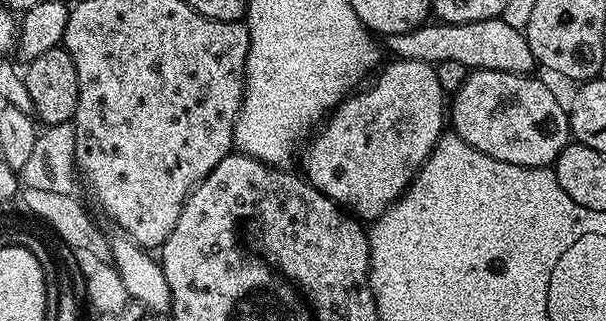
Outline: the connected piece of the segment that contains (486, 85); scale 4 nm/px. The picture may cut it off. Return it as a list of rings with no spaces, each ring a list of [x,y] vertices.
[[[475,69],[467,72],[464,87],[460,87],[458,93],[453,94],[451,103],[448,105],[448,121],[452,124],[453,132],[458,134],[460,139],[464,139],[464,143],[468,143],[472,147],[476,147],[476,151],[480,151],[484,155],[488,155],[492,159],[500,159],[504,163],[512,163],[513,165],[523,165],[524,167],[532,167],[533,169],[544,169],[553,166],[558,157],[564,151],[564,147],[571,144],[572,134],[570,131],[570,114],[567,106],[558,102],[558,97],[545,85],[542,81],[537,81],[537,76],[527,75],[525,73],[509,73],[508,71],[488,71],[487,69]]]

